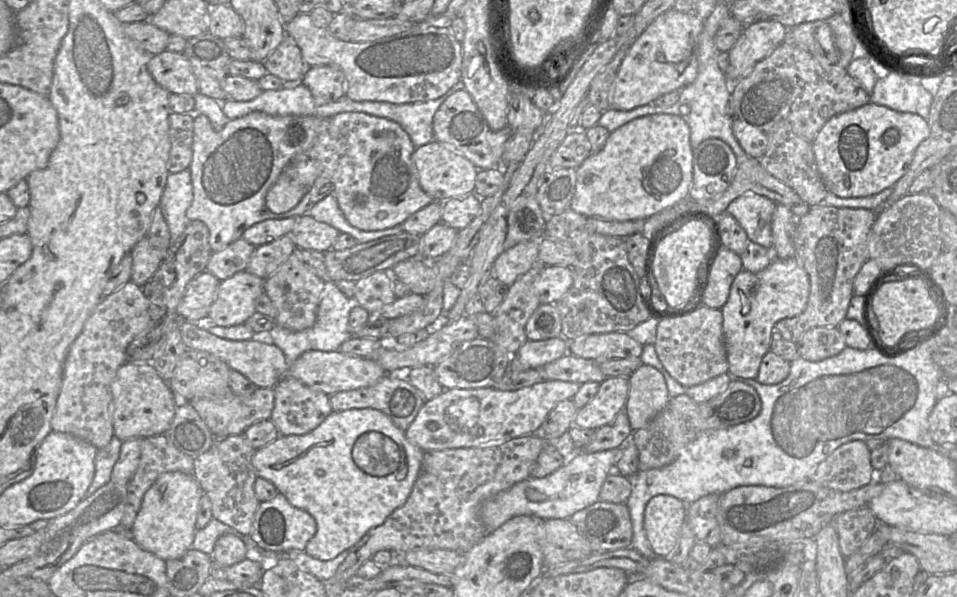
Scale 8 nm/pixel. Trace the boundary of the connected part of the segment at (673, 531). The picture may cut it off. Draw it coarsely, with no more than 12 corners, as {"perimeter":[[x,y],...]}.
{"perimeter":[[652,497],[644,529],[657,557],[672,553],[686,521],[678,498]]}

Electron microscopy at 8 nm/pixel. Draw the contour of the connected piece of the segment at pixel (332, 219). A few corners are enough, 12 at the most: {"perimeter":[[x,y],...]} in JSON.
{"perimeter":[[333,194],[306,214],[366,243],[403,232],[402,225],[376,231],[353,227],[344,217]]}

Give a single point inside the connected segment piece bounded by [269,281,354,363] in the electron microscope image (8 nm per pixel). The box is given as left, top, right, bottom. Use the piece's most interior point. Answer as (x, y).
(331, 330)

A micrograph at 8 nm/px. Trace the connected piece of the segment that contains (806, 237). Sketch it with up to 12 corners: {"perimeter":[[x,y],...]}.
{"perimeter":[[819,205],[797,218],[804,311],[778,321],[793,343],[837,327],[868,258],[877,213]]}

